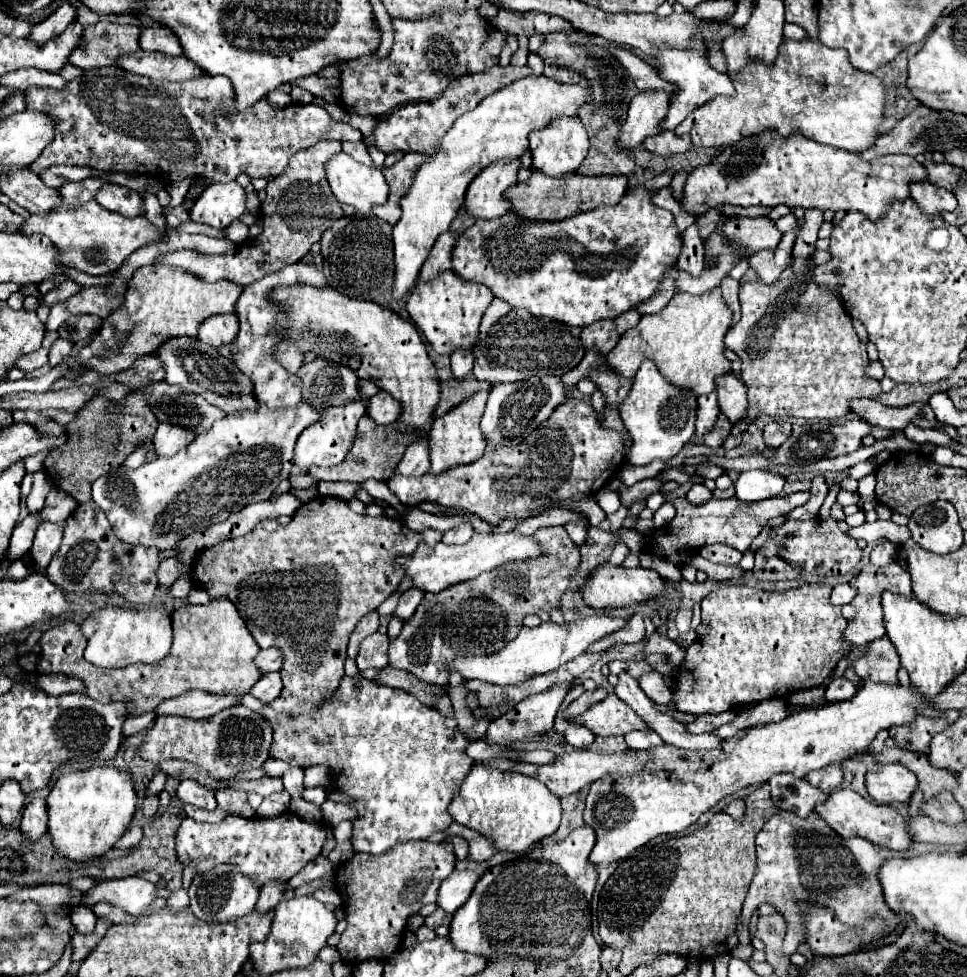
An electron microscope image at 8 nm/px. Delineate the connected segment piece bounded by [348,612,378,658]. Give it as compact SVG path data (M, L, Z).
M370 612L370 614L366 614L366 616L358 622L358 626L354 628L354 632L352 632L352 636L350 636L348 658L354 658L356 652L358 652L358 648L360 648L360 642L362 642L366 636L374 634L376 630L378 630L378 614L376 614L376 612Z

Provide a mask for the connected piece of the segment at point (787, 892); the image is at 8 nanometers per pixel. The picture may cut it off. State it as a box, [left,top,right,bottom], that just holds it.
[738,810,910,956]

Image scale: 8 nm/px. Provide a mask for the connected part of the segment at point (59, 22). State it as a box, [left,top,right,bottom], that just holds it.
[30,2,76,44]

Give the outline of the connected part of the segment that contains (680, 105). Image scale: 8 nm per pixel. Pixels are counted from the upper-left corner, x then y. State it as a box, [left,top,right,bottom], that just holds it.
[656,40,736,130]

